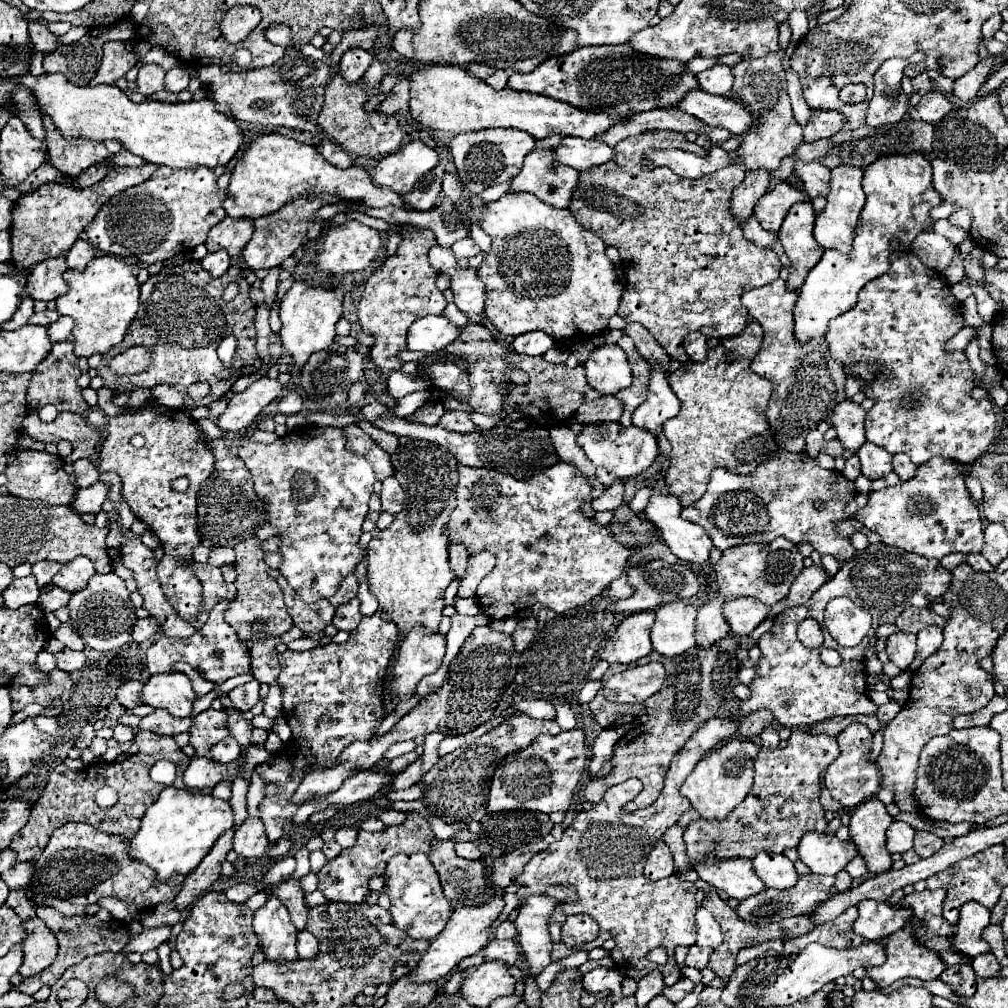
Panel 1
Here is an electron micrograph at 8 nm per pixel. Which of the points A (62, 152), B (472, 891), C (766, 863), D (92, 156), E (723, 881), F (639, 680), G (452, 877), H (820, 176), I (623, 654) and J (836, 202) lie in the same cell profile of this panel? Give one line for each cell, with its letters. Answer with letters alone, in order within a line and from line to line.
A D
B G
C
E
F
H
I
J

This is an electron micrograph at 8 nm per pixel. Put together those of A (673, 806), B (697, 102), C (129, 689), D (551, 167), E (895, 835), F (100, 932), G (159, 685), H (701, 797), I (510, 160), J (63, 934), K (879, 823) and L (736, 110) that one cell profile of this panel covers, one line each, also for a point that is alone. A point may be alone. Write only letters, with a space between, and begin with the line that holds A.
A
B L
C
D
E
F J
G
H
I
K

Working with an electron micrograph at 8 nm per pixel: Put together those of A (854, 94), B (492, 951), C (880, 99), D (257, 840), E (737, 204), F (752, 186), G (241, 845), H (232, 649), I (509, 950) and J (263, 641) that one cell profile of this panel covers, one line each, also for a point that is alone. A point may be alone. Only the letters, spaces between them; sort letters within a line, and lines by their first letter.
A
B I
C
D G
E F
H
J

